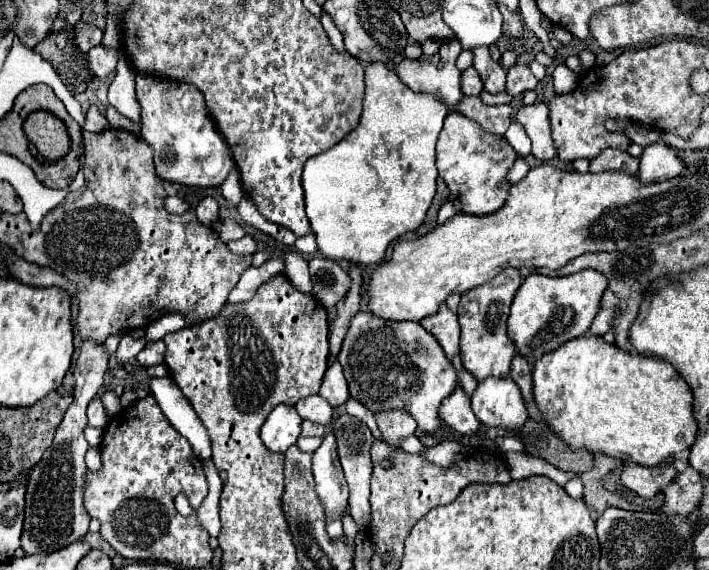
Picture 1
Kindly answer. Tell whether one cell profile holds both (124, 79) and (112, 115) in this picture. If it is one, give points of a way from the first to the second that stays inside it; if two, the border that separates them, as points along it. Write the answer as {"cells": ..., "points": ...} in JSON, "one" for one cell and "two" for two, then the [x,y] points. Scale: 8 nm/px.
{"cells":"two","points":[[110,105],[114,106],[121,114],[123,114],[124,117],[127,117],[129,118],[129,120],[132,120],[133,122],[139,124]]}

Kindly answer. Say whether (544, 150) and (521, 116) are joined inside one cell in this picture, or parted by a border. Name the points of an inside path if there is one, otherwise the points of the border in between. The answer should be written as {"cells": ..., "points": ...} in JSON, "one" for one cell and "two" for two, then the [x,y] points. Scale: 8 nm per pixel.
{"cells":"one","points":[[531,124]]}

